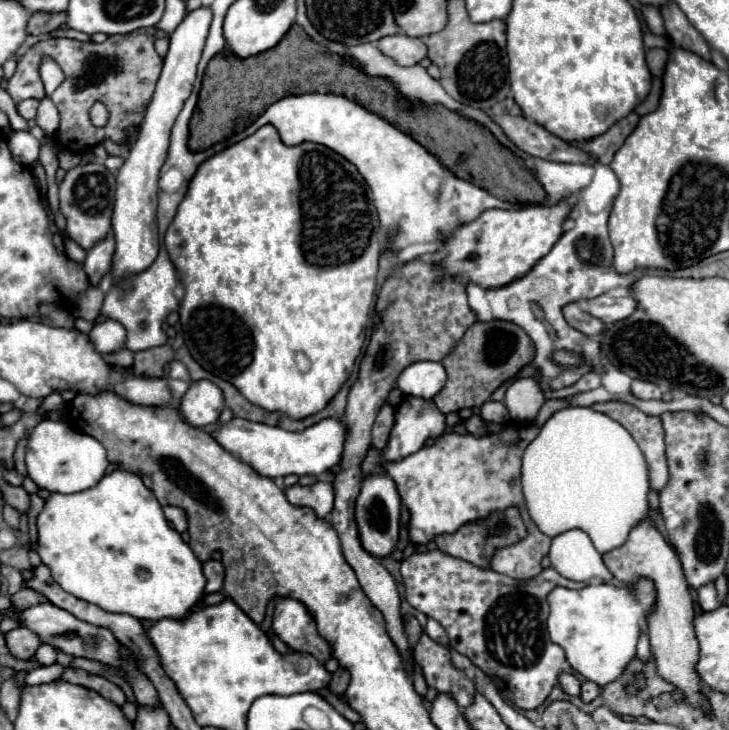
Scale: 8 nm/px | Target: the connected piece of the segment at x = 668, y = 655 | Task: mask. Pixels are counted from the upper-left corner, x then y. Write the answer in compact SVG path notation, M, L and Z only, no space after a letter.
M643 518L629 532L627 542L603 554L603 560L605 560L605 566L613 572L613 576L629 588L635 588L637 582L643 578L655 584L655 604L651 612L647 614L647 624L649 624L651 652L657 660L657 672L667 682L673 682L685 694L687 702L709 710L705 696L699 692L699 676L695 672L695 664L699 658L699 644L693 632L695 608L687 590L687 580L681 570L681 562L673 546L663 538L659 528L649 518Z

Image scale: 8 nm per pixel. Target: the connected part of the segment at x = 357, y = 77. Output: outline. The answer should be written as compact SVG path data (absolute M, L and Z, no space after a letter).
M293 24L291 30L283 36L283 40L267 52L249 56L245 60L229 52L221 52L215 58L211 58L203 76L197 110L193 112L193 118L189 122L189 150L203 152L225 138L223 130L237 130L237 128L243 130L247 122L253 124L273 102L291 94L299 96L309 92L339 94L353 98L369 112L379 114L383 120L397 126L401 132L409 134L423 148L425 148L425 132L429 132L425 124L437 124L437 120L445 120L445 116L453 116L451 110L429 112L429 120L425 120L425 108L417 108L415 114L397 112L397 106L393 104L393 88L389 88L385 80L379 78L371 80L369 76L363 74L361 66L355 64L353 60L341 60L339 56L327 54L319 44L315 44L303 32L303 28Z

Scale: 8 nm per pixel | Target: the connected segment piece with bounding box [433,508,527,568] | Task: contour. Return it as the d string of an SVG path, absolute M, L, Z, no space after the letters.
M505 508L505 510L497 510L497 512L489 514L487 520L469 522L469 524L461 526L453 534L441 534L441 536L433 538L433 544L435 544L435 548L439 548L445 554L467 560L467 562L471 562L471 564L475 564L479 568L487 568L497 550L513 546L519 540L523 540L525 536L527 536L527 530L525 530L525 524L521 520L519 508Z

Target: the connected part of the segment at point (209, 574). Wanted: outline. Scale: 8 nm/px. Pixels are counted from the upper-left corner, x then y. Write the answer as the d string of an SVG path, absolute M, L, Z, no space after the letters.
M207 560L203 564L203 572L207 578L207 586L205 586L205 594L211 592L221 592L223 588L223 578L225 578L225 568L219 560Z

